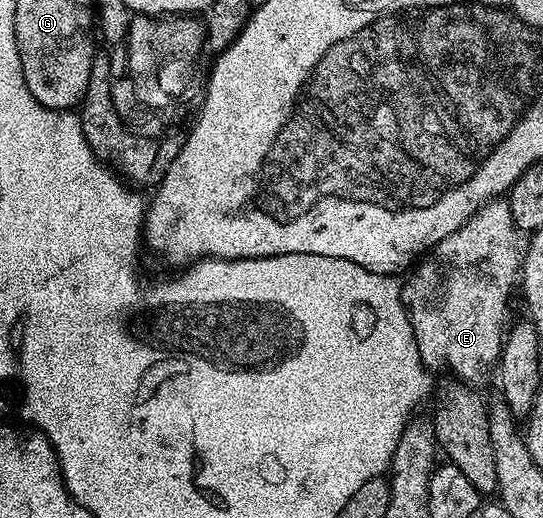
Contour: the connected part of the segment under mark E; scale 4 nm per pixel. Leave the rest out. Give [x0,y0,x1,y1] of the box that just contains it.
[401,198,523,385]

